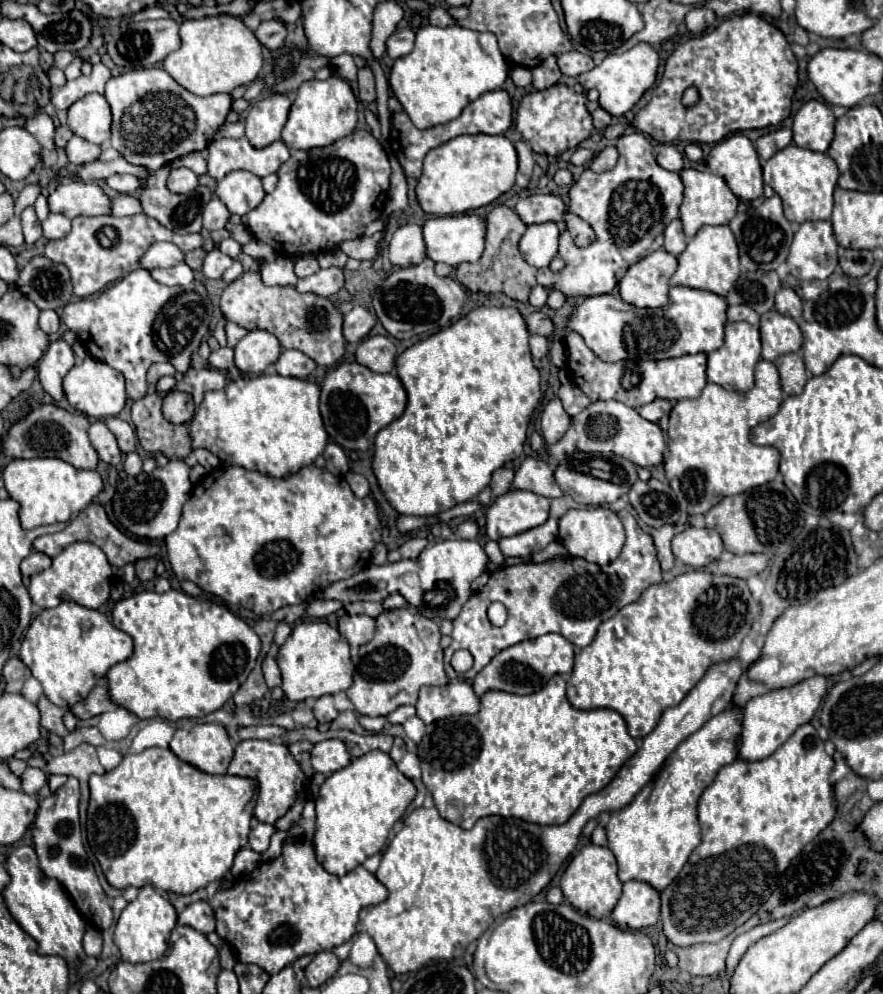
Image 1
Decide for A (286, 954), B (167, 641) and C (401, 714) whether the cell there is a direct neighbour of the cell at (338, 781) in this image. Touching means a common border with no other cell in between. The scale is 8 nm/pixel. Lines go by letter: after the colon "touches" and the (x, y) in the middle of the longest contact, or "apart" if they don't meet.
A: touches (334, 873)
B: apart
C: apart

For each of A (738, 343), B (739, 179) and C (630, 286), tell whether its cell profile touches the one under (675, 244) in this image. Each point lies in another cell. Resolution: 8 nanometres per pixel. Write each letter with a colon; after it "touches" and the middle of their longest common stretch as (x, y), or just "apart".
A: apart
B: apart
C: touches (669, 252)

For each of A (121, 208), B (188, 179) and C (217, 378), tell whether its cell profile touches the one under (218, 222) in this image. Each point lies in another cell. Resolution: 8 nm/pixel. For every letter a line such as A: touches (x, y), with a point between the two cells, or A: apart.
A: apart
B: apart
C: apart

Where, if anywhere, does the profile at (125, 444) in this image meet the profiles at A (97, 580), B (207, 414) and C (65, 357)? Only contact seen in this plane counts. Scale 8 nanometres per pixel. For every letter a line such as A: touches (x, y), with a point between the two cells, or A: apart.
A: apart
B: apart
C: apart

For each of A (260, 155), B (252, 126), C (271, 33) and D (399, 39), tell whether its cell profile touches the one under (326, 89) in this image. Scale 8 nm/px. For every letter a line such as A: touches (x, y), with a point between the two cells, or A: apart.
A: touches (285, 144)
B: touches (287, 118)
C: apart
D: apart

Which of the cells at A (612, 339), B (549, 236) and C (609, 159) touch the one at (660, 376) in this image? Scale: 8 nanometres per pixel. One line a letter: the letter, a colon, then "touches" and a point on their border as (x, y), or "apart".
A: touches (593, 351)
B: apart
C: apart

